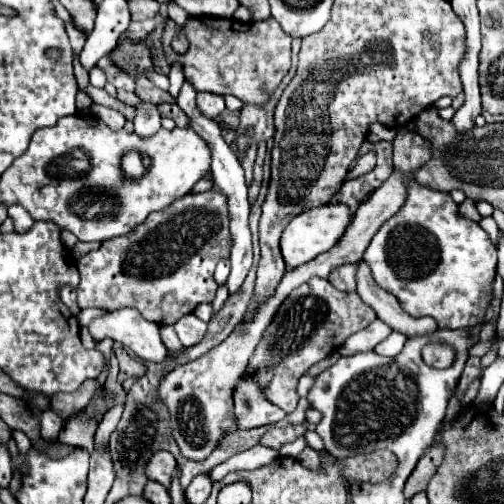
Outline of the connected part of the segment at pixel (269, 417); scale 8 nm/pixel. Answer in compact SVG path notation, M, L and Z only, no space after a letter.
M238 381L234 389L234 415L238 421L238 429L254 429L262 425L274 425L286 417L282 409L270 405L250 381Z

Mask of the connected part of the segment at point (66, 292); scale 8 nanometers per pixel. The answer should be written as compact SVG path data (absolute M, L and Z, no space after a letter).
M62 285L62 289L58 291L60 293L60 299L62 301L66 301L66 307L74 313L74 315L78 315L78 305L76 305L76 289L74 287L70 287L70 285Z

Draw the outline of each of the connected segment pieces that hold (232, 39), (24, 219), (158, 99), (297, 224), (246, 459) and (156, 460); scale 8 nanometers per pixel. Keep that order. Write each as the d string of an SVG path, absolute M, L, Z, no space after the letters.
M192 17L184 31L190 41L186 55L178 55L170 47L172 37L178 33L172 19L166 21L162 31L162 47L168 65L178 63L186 81L190 81L196 91L234 95L244 103L262 105L270 99L272 91L290 69L290 37L282 33L280 25L272 17L268 21L260 21L258 25L220 17Z
M16 205L8 209L8 217L14 221L14 233L26 233L34 225L34 219L30 217L30 213L26 213L26 209L20 209Z
M146 75L138 77L136 79L136 95L142 99L142 101L148 101L148 103L174 103L174 97L168 93L168 91L162 91L158 89L156 85L152 85Z
M324 205L324 207L316 207L316 209L306 209L306 213L300 213L298 217L294 217L290 221L290 225L284 229L282 239L280 239L280 249L282 249L282 257L286 261L286 267L296 269L304 263L312 261L320 253L326 253L328 249L332 249L332 245L338 241L338 237L342 237L350 219L352 219L352 213L346 205Z
M256 445L256 447L252 447L252 449L248 449L248 451L240 453L240 455L230 457L226 463L214 467L212 473L210 473L210 479L212 479L212 481L222 481L222 477L224 477L226 473L230 473L230 471L234 471L234 469L238 469L238 467L240 467L240 469L256 469L256 467L262 467L262 465L274 461L276 457L278 457L278 451L266 449L266 447L262 447L262 445Z
M158 451L150 457L150 461L146 465L146 477L152 479L152 481L162 483L164 487L170 487L174 469L176 469L176 459L172 457L172 453Z

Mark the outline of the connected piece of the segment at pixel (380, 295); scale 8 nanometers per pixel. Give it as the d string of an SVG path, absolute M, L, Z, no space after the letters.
M364 261L358 263L356 277L358 277L356 293L362 297L362 301L366 305L370 305L376 311L378 319L388 323L394 331L400 331L406 337L416 337L422 333L432 333L436 329L436 321L430 317L420 317L420 319L412 317L410 319L410 315L400 309L398 299L376 285L376 281L372 279L370 267Z

